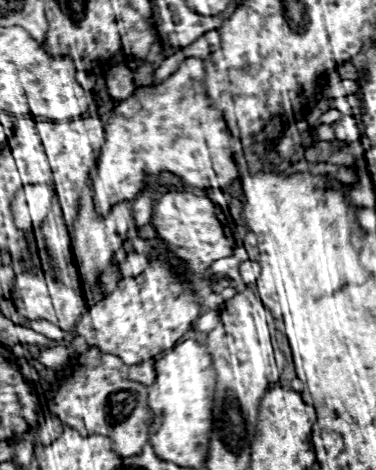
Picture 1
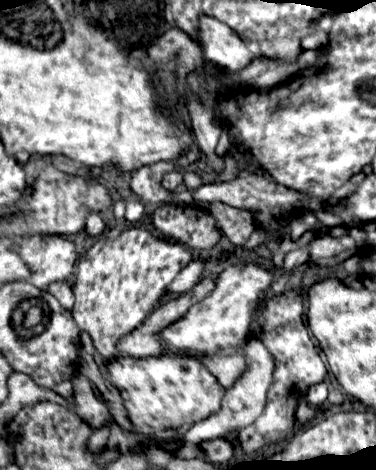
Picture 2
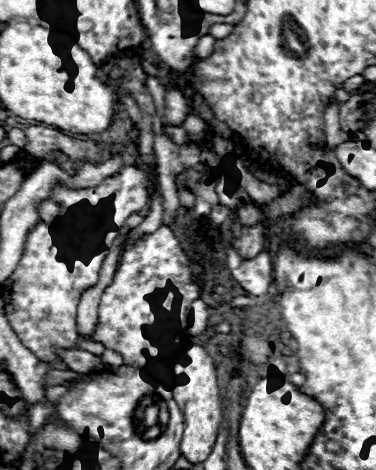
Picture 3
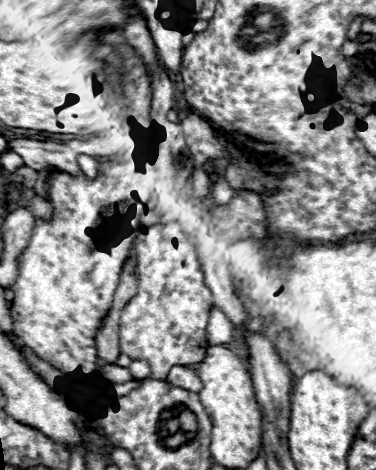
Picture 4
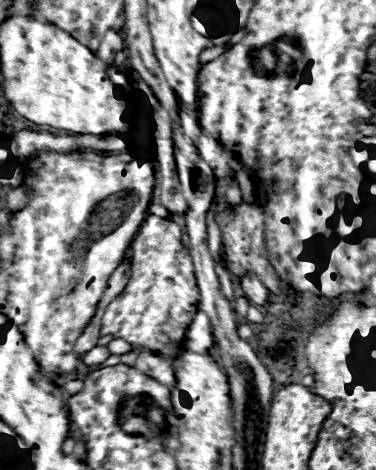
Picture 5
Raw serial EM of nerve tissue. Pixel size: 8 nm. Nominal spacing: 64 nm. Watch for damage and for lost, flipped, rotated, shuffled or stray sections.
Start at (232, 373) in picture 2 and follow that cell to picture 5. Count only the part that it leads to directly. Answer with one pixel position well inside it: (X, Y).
(18, 199)

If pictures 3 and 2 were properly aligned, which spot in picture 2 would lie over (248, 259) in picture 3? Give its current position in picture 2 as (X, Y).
(161, 182)

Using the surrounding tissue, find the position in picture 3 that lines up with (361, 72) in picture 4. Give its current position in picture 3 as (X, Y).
(361, 112)

